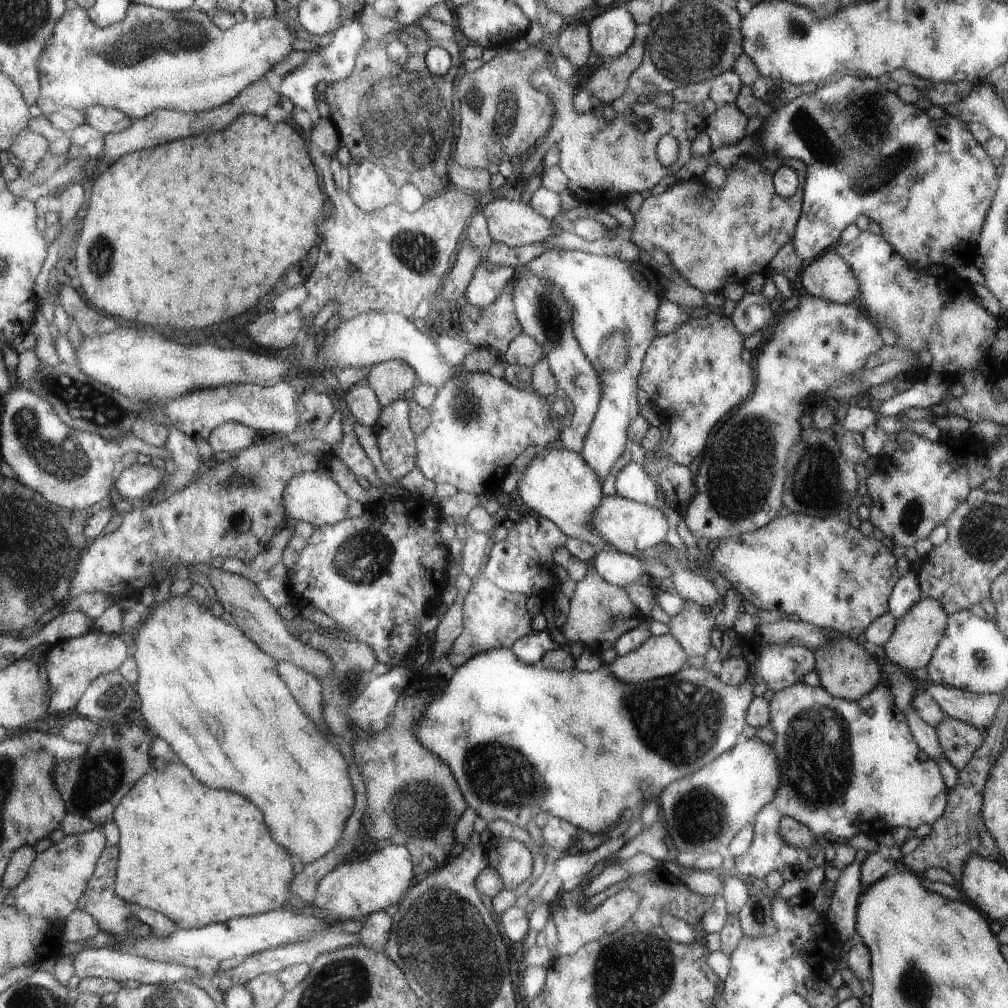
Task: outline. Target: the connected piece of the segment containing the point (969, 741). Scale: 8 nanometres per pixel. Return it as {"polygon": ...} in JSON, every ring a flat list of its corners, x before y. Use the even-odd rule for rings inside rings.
{"polygon":[[947,716,936,726,935,732,945,760,957,771,967,764,983,740,982,730]]}

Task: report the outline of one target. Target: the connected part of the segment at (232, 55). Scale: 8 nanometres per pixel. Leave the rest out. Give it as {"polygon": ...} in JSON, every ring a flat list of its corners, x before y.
{"polygon":[[130,3,129,12,127,12,125,20,102,27,95,24,95,21,90,17,89,9,77,5,77,8,66,10,66,14,62,16,58,26,55,28,54,38,50,40,46,50,43,52,41,62,39,62,39,72,42,72,42,90,40,91,37,105,45,115,53,114,53,112,57,112,61,108,84,109,94,105,103,105,119,108,127,116,131,116,133,120,149,116,153,111,162,109,173,109,183,112,207,112,211,108,217,108,221,104,231,102,233,98,241,95,251,84,255,84,257,80,265,78,281,60,287,58,287,54,291,52,291,42,293,42,293,36,287,30,287,22,281,22,277,16,259,20,246,20,231,26,227,30,223,30,214,23,213,15,210,13,194,11,192,8,184,11,168,11,149,5,142,5,141,3]]}

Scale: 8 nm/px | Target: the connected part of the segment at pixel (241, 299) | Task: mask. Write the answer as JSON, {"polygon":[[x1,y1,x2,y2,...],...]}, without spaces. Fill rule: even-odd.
{"polygon":[[255,114,241,116,239,120,235,120,235,124,231,124,231,128,225,128,223,132,191,136,187,140,161,144,159,148,131,152,131,156,123,156,119,164,113,164,101,176,97,176,91,198,87,202,87,216,83,222,83,230,79,232,77,260,75,260,79,268,83,298,87,300,87,304,99,308,99,312,105,312,107,316,123,318,151,328,169,326,183,332,203,330,213,326,215,322,241,316,249,312,275,286,279,278,283,278,289,266,303,260,305,254,315,246,319,232,315,226,315,218,319,216,321,204,325,204,323,198,325,196,321,194,321,186,303,136,285,122,271,124,267,118,259,118]]}

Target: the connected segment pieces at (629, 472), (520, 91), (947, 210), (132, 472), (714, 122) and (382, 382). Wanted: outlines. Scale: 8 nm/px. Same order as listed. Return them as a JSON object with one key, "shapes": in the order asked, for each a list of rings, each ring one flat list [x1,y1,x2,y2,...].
{"shapes":[[[633,461,617,472,613,492,617,496,647,505,652,505,656,497,654,482,645,474,643,467]],[[528,45,521,52,512,48,504,53,482,62,481,66,472,72,465,72,457,79,455,86,455,114,459,132,455,134,455,156,452,160,461,166,489,166,497,162,509,161,513,154,525,155,525,150,539,142,549,130,553,120,554,106,547,94,533,88,529,84,529,76,535,68,547,68,550,58,538,46]],[[845,74,837,82,817,88,813,94,799,94,795,100,789,100,787,104,773,109,765,118,755,136,762,148,761,157,775,154,783,158,796,158,806,166,800,217,792,233,792,246,801,262,810,262,832,248,838,243,843,229,853,224,855,218,862,214,881,224,881,234,887,244,891,244,891,248,915,270,929,268,933,264,969,266,973,263,977,256,977,234,998,180,995,178,995,166,971,136,966,122,953,115,939,120,931,118,925,114,924,106,905,106,883,86,879,86,877,80]],[[133,463,126,468,117,480,115,489,121,498,129,500,133,504,144,502,151,490,155,490,166,478,164,468,157,468,153,464]],[[734,103,717,105,714,112,707,115,704,120,703,130,709,138,711,151,717,150,722,146,734,146,741,139,744,139,748,132,747,123,748,119,737,110,737,106]],[[391,359,375,365,365,382,375,391,384,407,410,395,419,381,418,374,410,364]]]}

